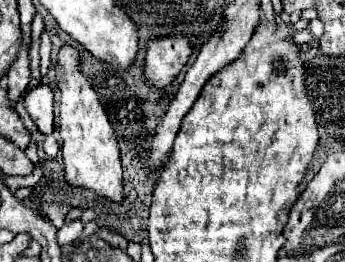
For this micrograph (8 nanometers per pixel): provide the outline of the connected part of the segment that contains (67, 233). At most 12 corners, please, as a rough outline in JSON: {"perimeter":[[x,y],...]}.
{"perimeter":[[74,220],[58,230],[58,244],[72,244],[82,232],[82,222]]}

